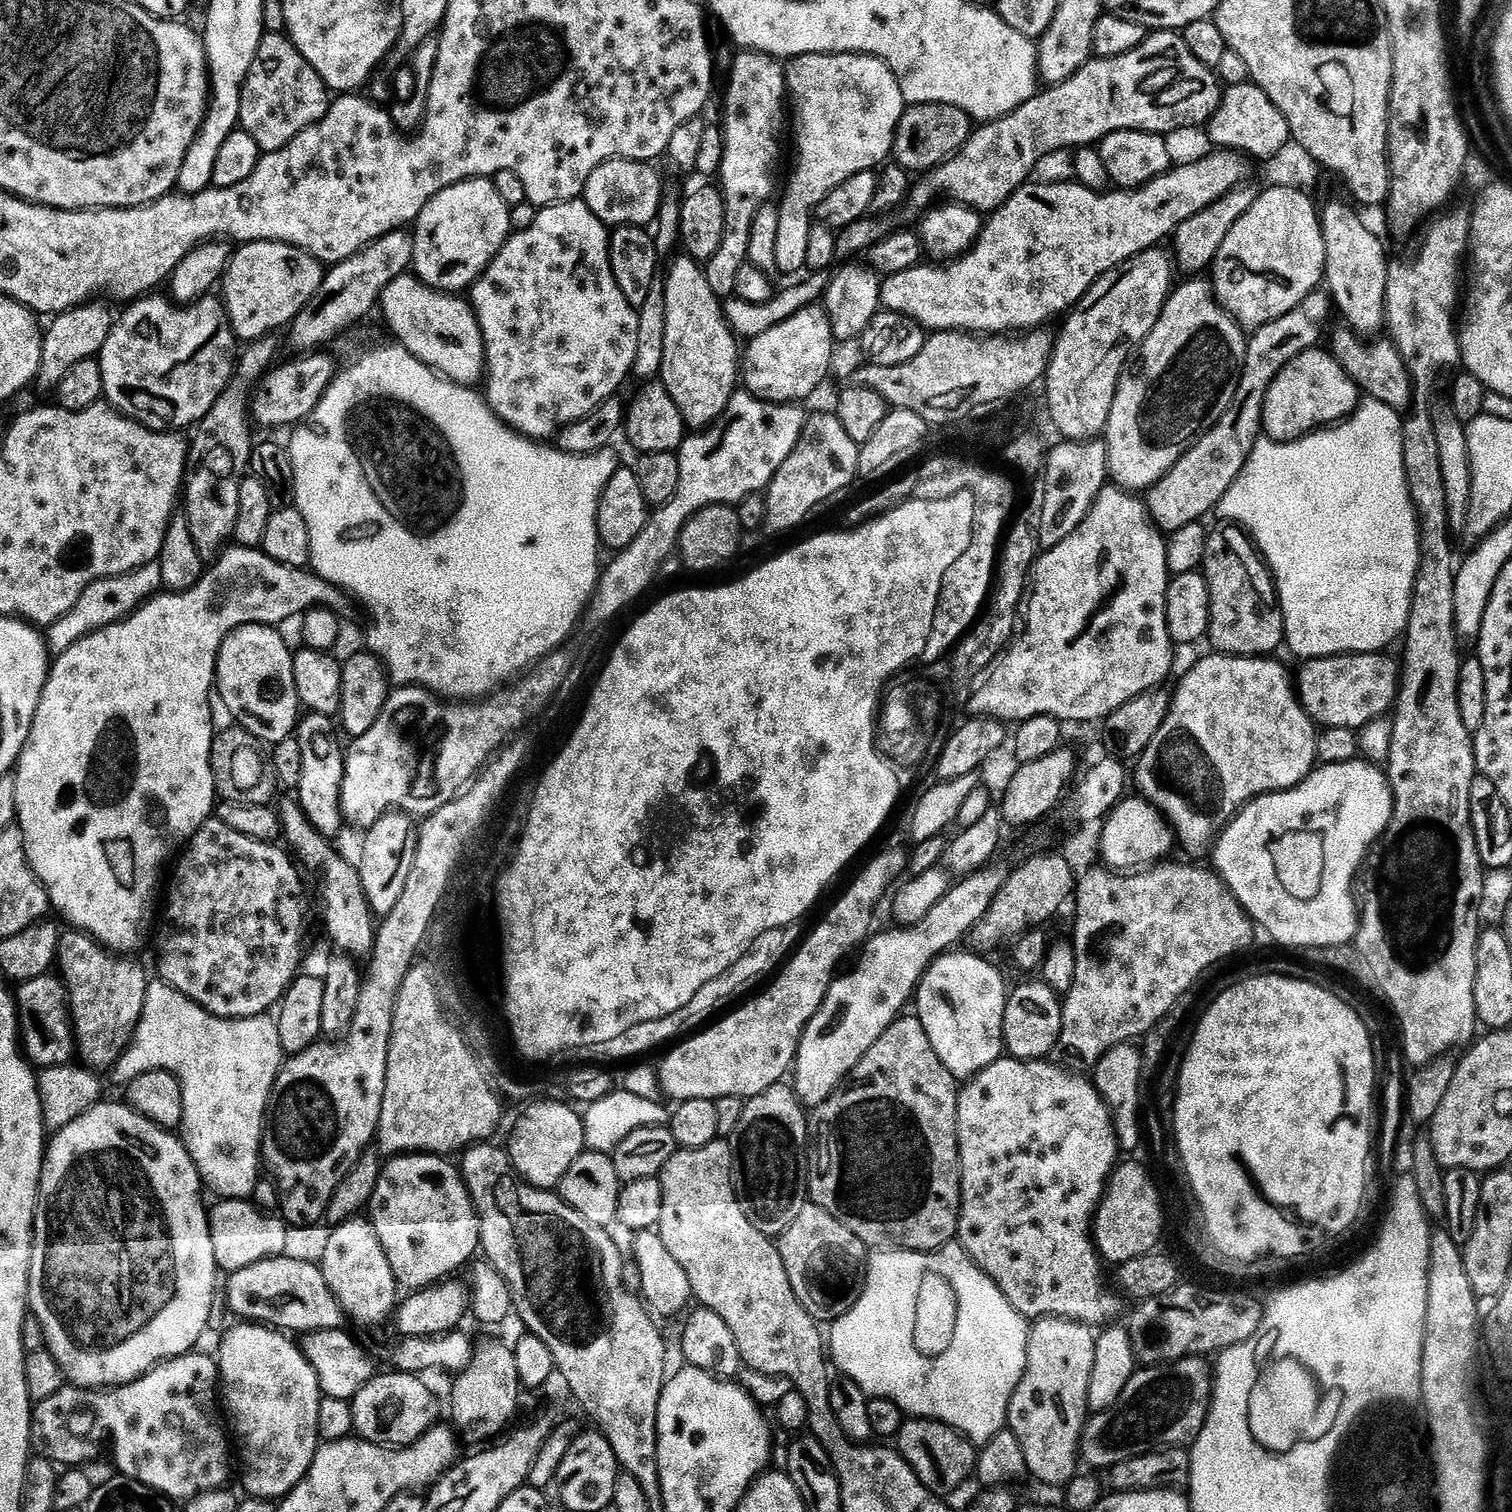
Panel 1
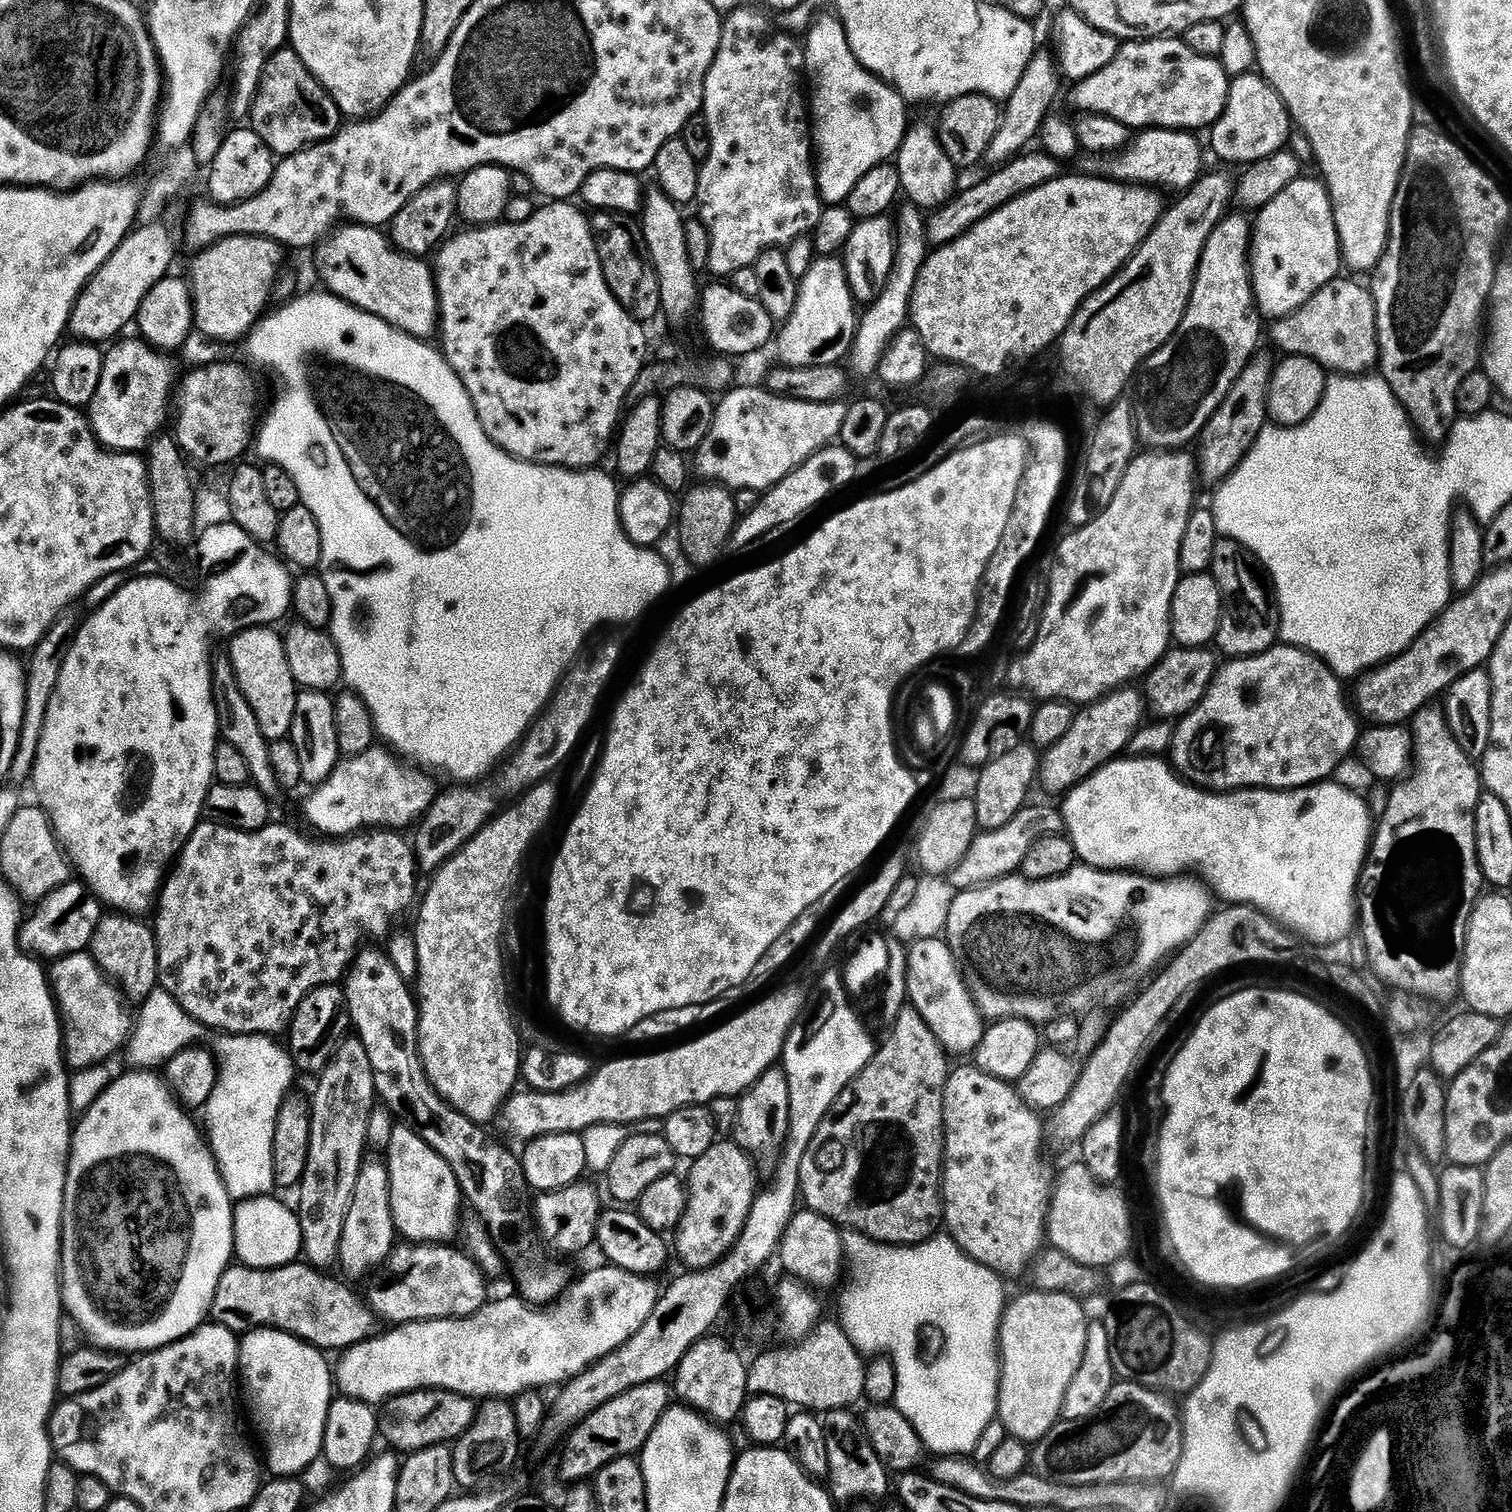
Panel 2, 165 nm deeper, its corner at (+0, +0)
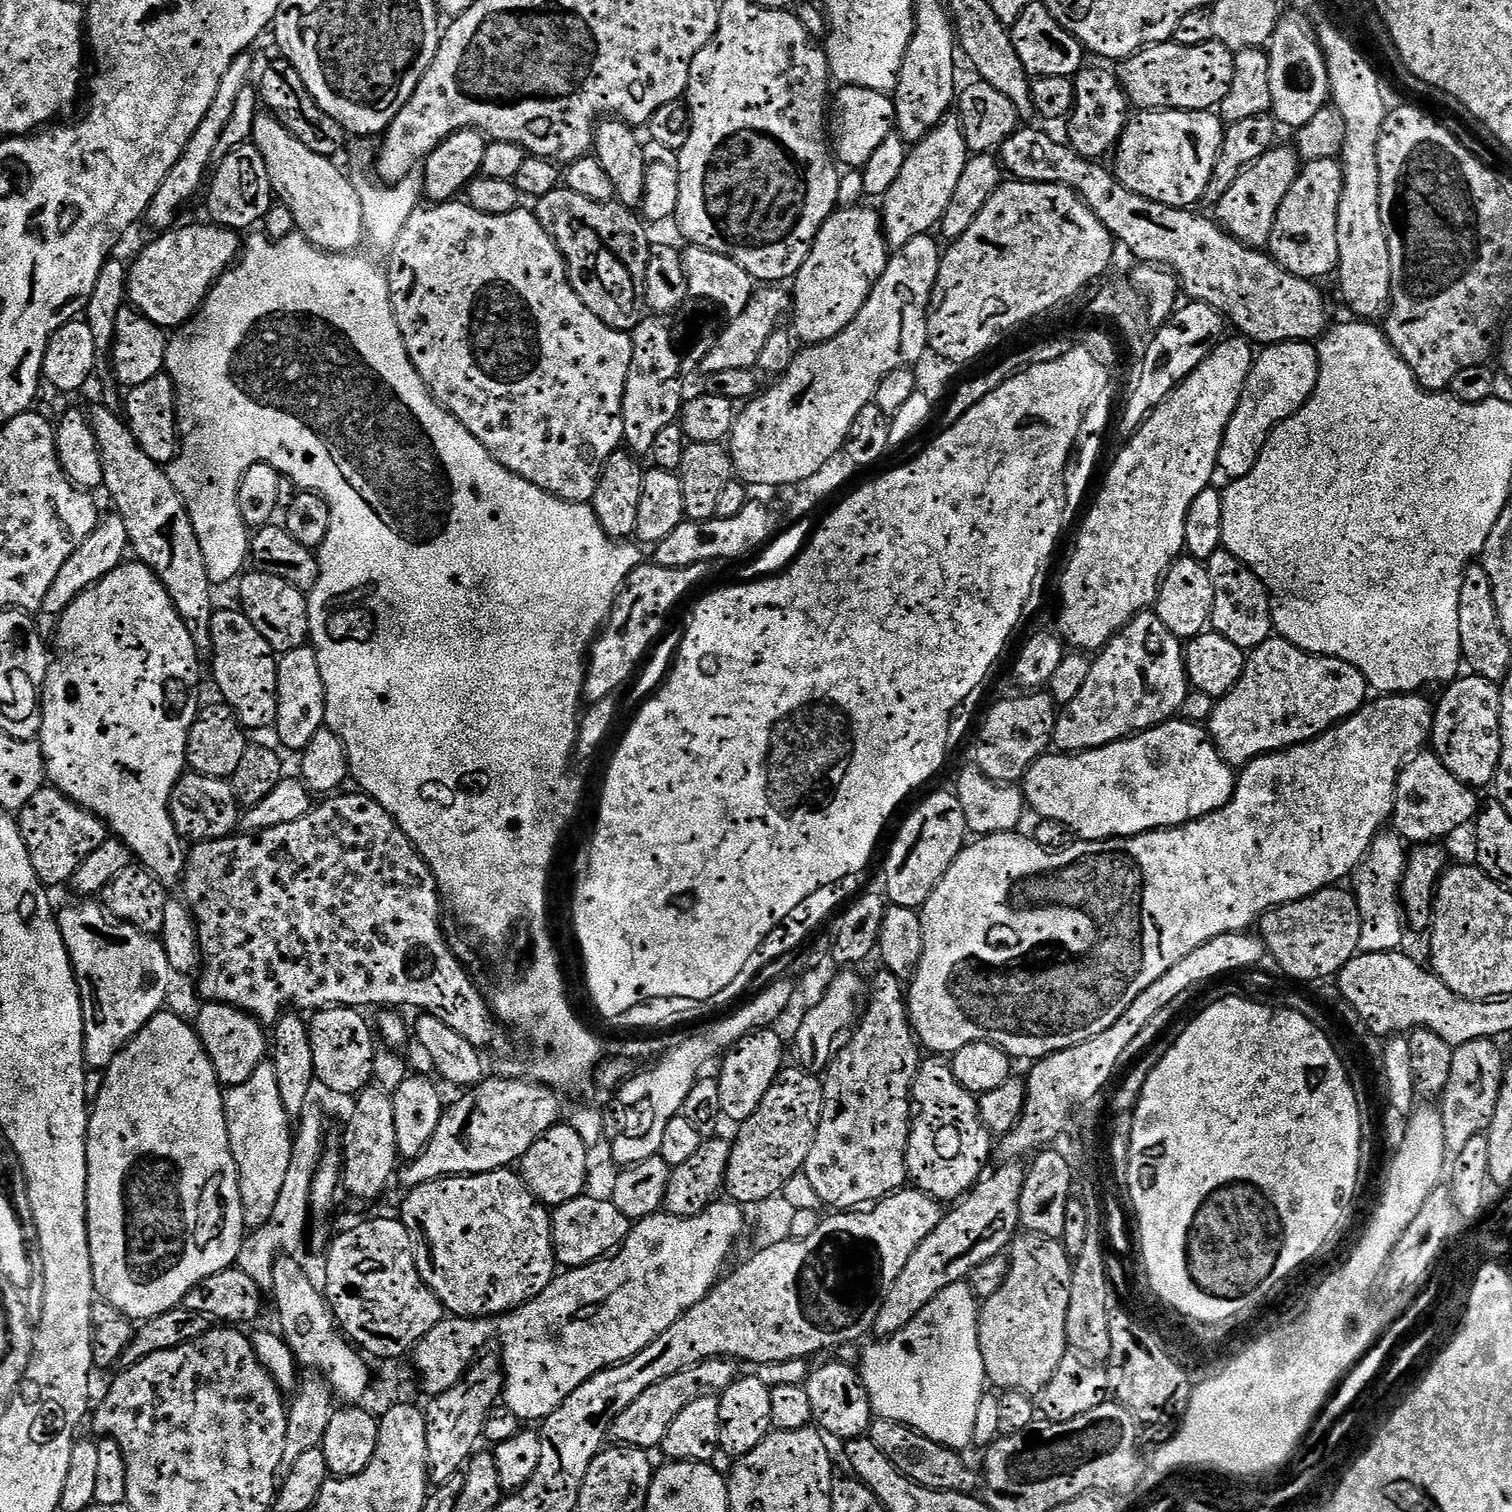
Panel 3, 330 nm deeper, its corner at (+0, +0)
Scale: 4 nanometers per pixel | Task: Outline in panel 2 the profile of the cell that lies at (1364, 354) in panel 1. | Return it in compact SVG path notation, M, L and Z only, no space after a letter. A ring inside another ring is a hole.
M1344 279L1330 281L1296 312L1279 317L1273 323L1272 340L1288 356L1305 356L1336 374L1362 376L1371 373L1380 358L1376 303L1365 285Z

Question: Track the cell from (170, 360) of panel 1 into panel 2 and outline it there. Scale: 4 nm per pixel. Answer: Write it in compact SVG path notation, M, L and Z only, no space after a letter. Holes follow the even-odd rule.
M143 338L124 339L117 339L111 345L113 348L104 352L102 382L98 382L98 390L90 405L90 423L97 440L105 448L129 454L140 454L149 447L150 441L163 429L160 427L168 420L168 403L170 405L173 403L178 375L176 376L176 368L172 365L171 355L157 351Z

